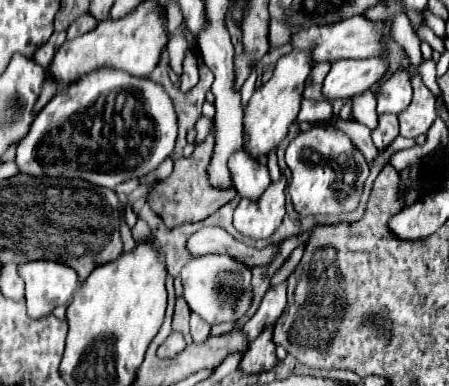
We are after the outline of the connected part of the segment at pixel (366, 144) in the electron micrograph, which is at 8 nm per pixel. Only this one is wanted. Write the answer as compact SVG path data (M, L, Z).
M335 116L333 122L327 122L327 124L311 122L311 124L313 126L323 126L323 128L331 126L335 130L341 130L343 134L347 134L351 138L351 142L363 152L367 162L371 162L375 158L375 154L377 154L377 148L373 146L373 140L371 140L371 130L367 126L363 126L363 124L359 124L359 122L349 122L349 120L343 120L339 116Z

